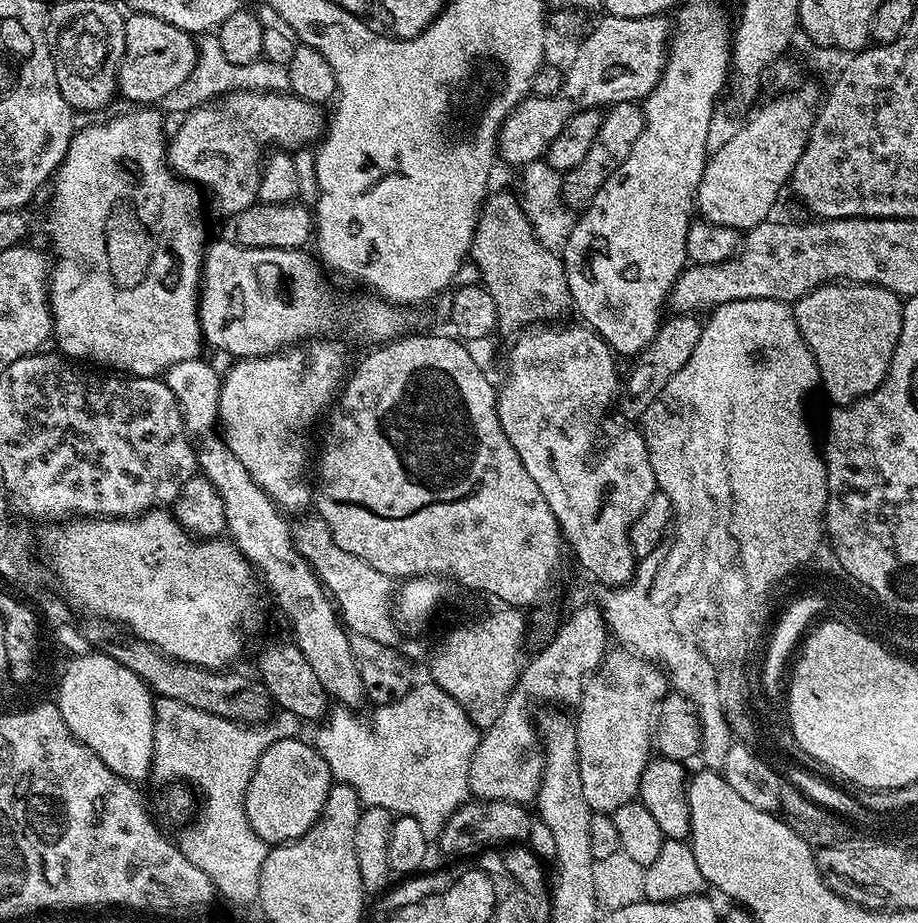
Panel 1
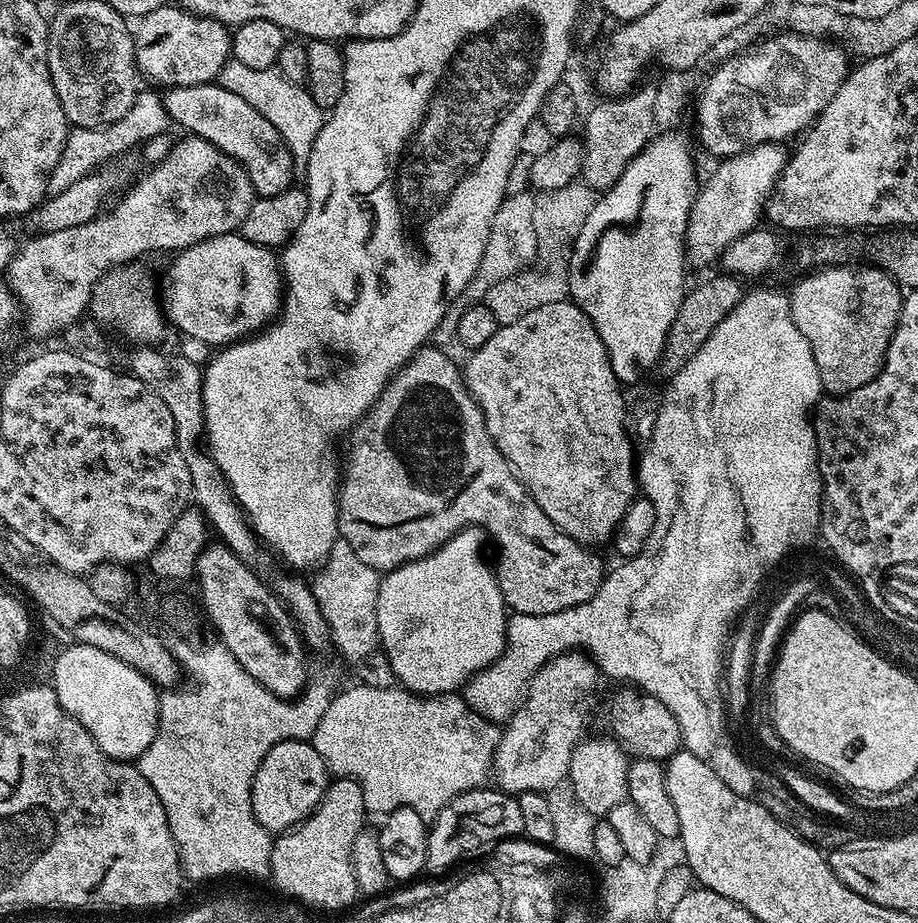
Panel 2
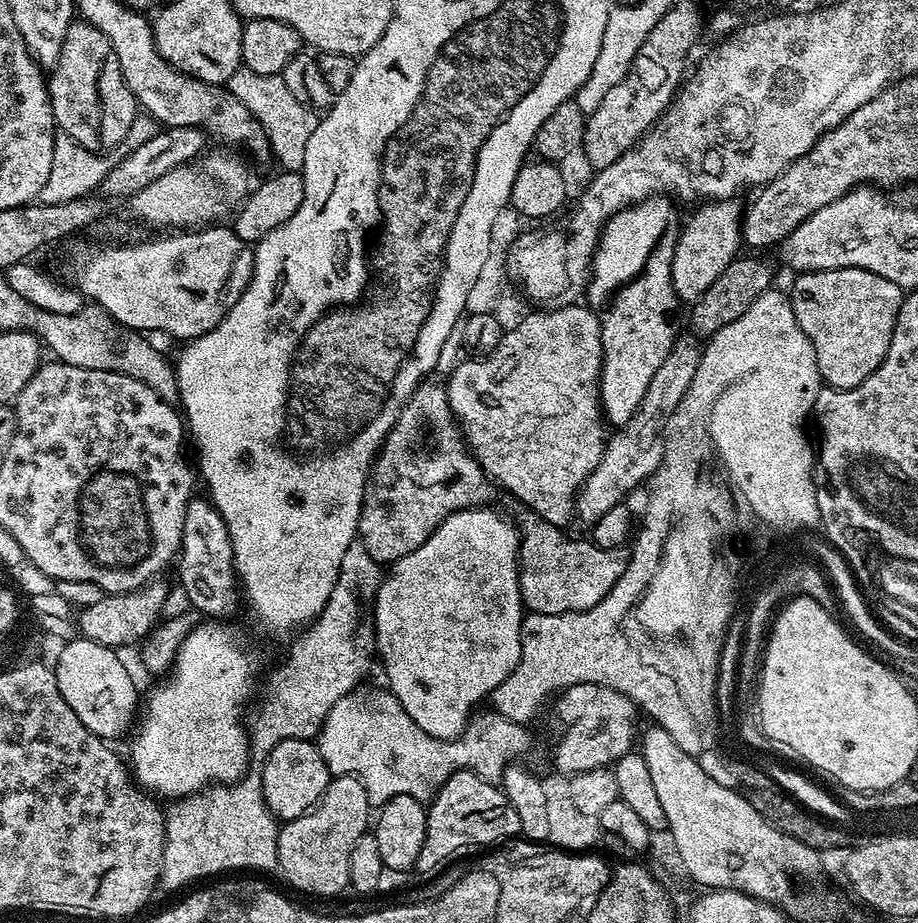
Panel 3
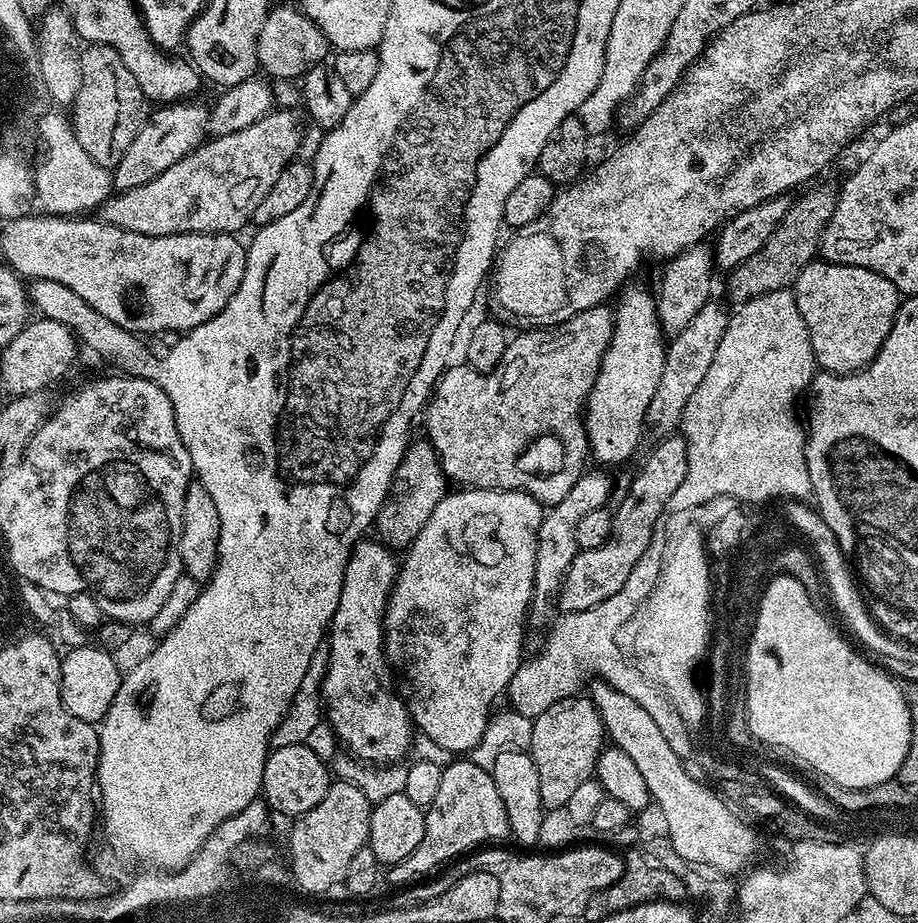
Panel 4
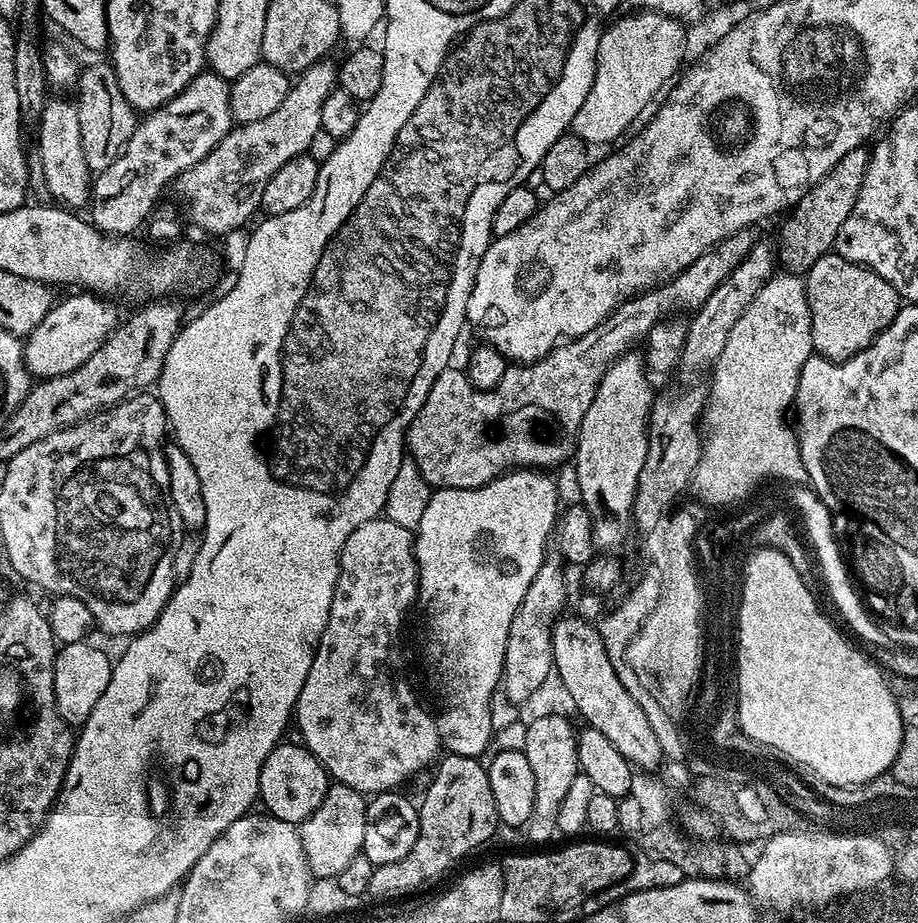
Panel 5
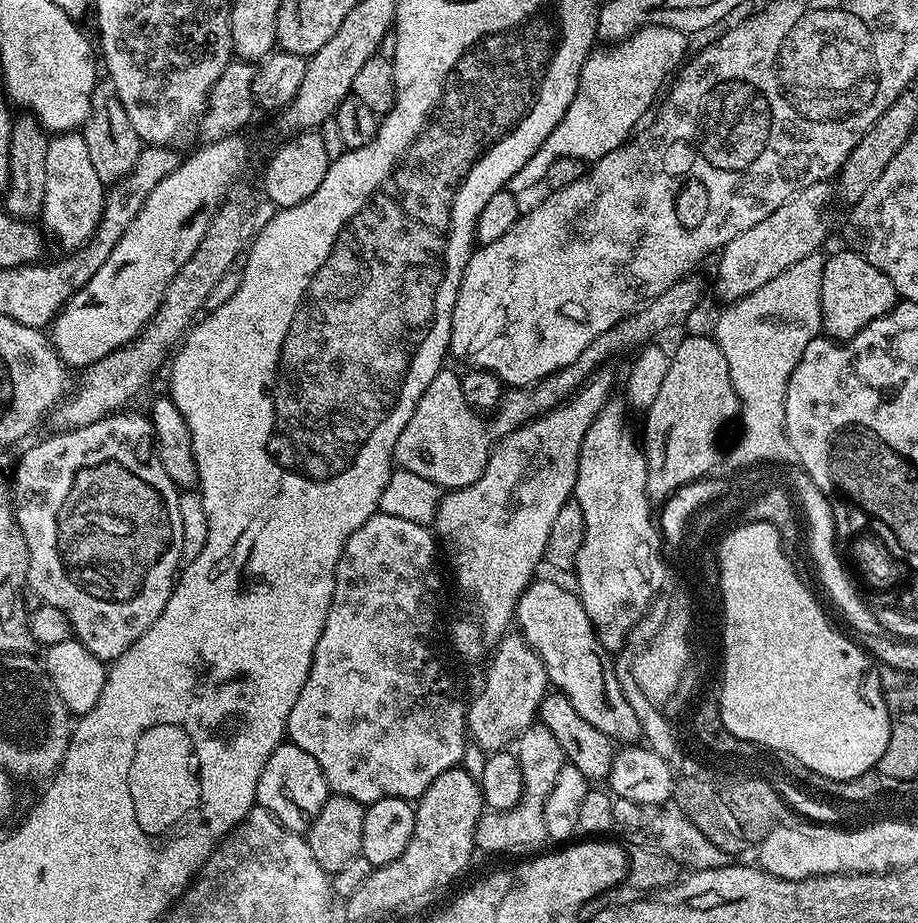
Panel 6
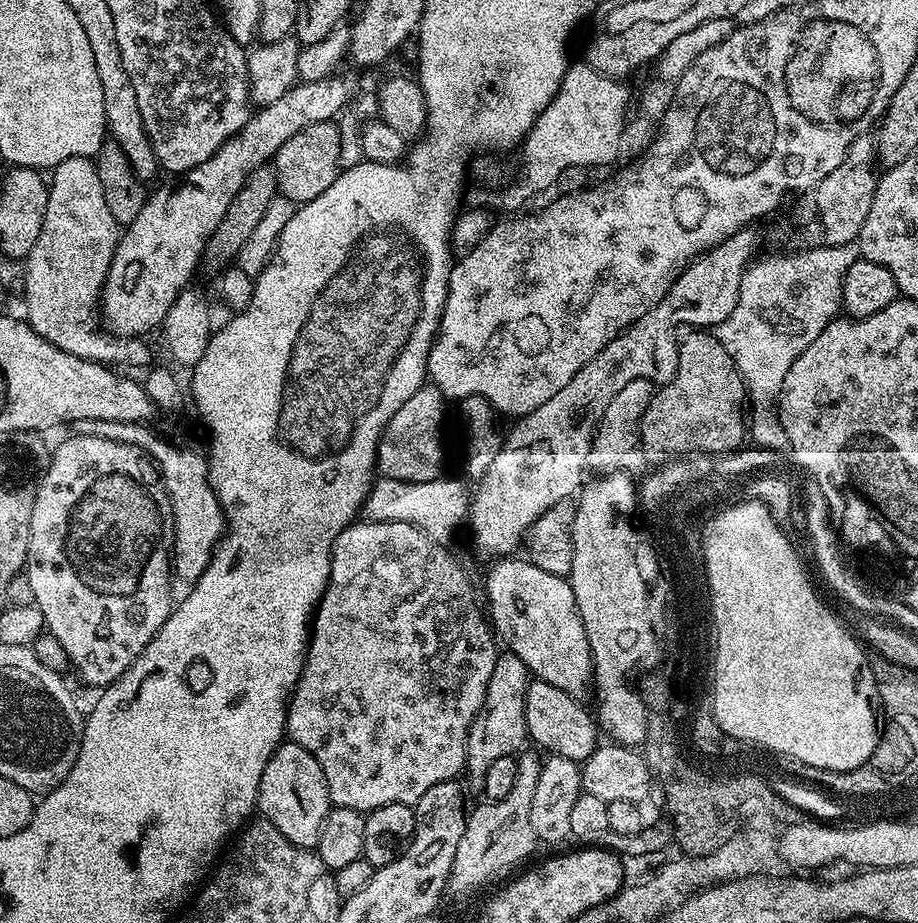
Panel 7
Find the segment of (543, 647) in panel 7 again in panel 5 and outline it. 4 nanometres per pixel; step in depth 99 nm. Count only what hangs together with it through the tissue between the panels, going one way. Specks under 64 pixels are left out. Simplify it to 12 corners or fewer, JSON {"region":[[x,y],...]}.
{"region":[[561,615],[552,662],[583,723],[633,769],[662,753],[599,627]]}

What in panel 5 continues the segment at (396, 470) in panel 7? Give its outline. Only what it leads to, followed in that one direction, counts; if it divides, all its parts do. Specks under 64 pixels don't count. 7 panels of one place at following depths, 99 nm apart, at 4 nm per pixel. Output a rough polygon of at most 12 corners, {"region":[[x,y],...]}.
{"region":[[743,228],[483,392],[434,378],[406,433],[433,489],[552,470],[612,361],[691,314]]}

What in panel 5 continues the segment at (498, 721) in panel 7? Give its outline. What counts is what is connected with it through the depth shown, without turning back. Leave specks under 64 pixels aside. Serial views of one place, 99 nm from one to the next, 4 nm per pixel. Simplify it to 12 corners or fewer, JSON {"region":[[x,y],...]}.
{"region":[[549,551],[514,622],[502,692],[516,704],[553,675],[552,628],[568,600]]}

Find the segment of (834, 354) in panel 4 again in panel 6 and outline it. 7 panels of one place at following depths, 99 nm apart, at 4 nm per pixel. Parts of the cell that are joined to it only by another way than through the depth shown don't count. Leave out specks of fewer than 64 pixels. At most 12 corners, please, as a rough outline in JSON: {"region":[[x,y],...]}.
{"region":[[859,252],[825,259],[825,337],[854,338],[896,307],[894,282]]}

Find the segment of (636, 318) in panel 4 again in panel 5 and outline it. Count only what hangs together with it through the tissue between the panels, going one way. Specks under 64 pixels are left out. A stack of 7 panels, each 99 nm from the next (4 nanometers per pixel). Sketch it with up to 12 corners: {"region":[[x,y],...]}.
{"region":[[639,351],[606,370],[576,431],[596,547],[634,528],[654,399]]}

